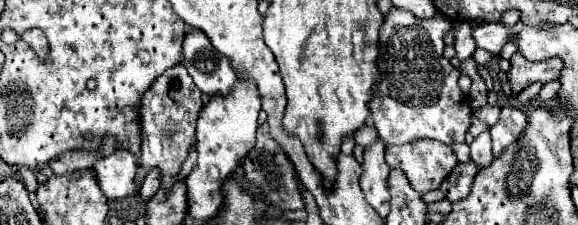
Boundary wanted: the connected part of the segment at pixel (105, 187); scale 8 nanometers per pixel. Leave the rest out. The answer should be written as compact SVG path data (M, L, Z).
M115 152L103 160L99 160L93 166L97 184L101 188L101 192L109 198L125 198L135 194L135 172L137 172L137 164L135 164L135 156L131 156L131 152Z

